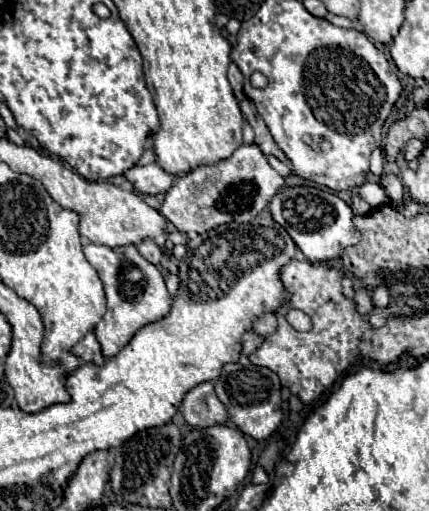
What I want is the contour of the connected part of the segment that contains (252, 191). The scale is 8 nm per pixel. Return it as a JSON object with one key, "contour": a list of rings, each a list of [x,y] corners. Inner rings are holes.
{"contour":[[[257,142],[241,144],[229,158],[215,164],[197,166],[195,170],[177,176],[173,188],[165,194],[161,214],[179,232],[197,234],[227,222],[251,222],[267,208],[273,194],[277,194],[285,182],[287,178],[269,166],[267,156],[261,152]]]}

